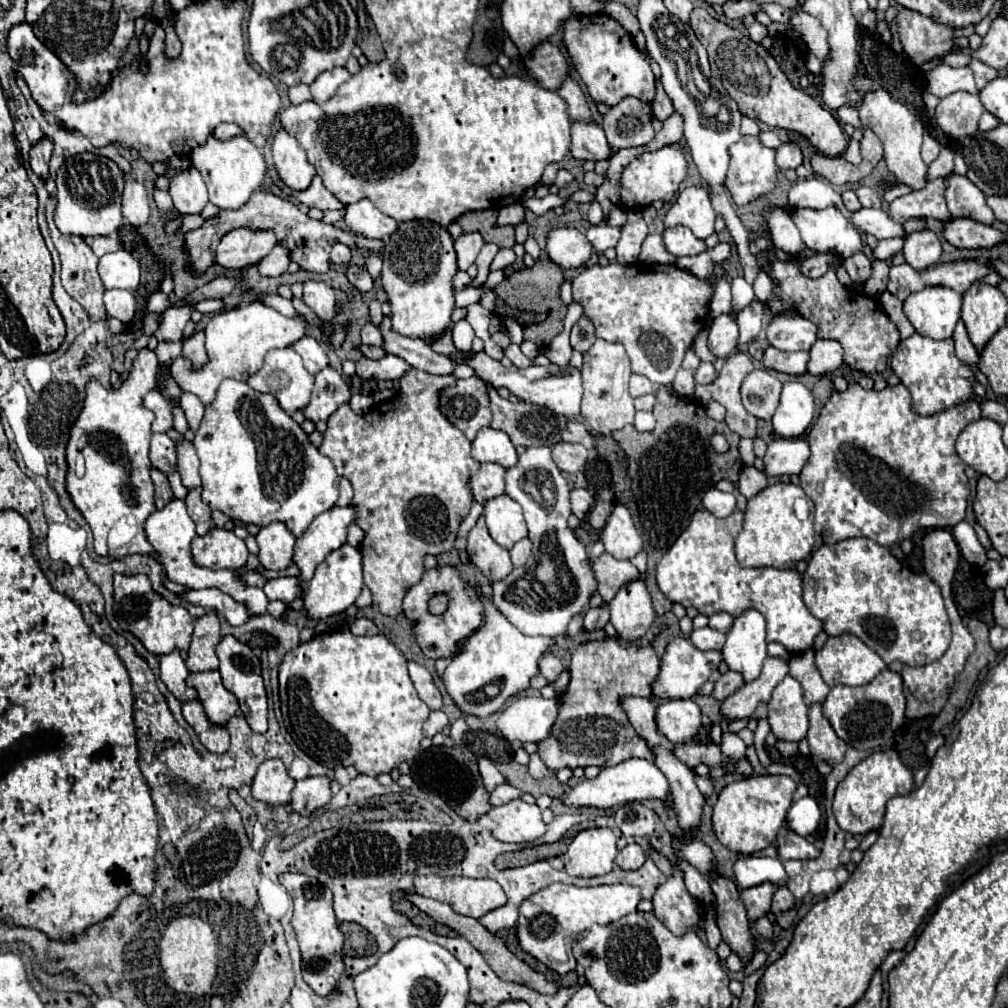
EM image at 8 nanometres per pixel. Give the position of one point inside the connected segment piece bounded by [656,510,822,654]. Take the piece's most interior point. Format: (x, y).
(700, 570)

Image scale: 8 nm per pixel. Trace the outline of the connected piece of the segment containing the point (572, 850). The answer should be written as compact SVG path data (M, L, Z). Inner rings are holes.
M610 828L582 830L562 856L570 876L604 876L612 870L618 854L616 836Z

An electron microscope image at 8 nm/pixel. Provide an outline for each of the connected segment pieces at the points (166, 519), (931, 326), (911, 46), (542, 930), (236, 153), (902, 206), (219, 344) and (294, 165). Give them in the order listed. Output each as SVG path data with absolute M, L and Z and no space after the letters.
M170 500L162 510L156 510L148 516L146 524L144 524L144 532L146 532L146 540L154 546L154 550L158 552L158 562L164 568L164 574L168 580L188 586L188 588L218 588L224 594L232 596L236 602L246 604L248 610L252 614L264 614L266 606L268 606L268 598L262 592L262 588L258 586L248 586L244 580L240 580L236 570L210 570L210 568L198 568L192 562L192 554L190 554L190 542L196 536L194 532L194 522L186 512L186 504L182 500Z
M926 286L904 300L904 314L920 336L950 338L960 318L962 294L946 286Z
M902 8L896 16L902 48L912 64L922 66L934 58L944 60L956 46L956 28L944 26L920 12Z
M550 884L522 900L520 916L518 916L518 924L516 924L518 944L524 952L534 956L546 968L550 968L558 974L566 974L566 972L574 970L574 966L576 966L570 946L580 936L580 932L588 930L592 924L610 924L610 922L634 912L638 902L640 902L638 888L628 886L628 884L594 886L594 888Z
M210 134L206 144L190 152L190 160L206 182L210 202L222 210L238 210L240 206L244 206L250 194L262 186L262 180L266 176L264 156L246 136L218 140L214 134Z
M936 178L928 182L922 190L896 198L890 204L890 218L894 218L896 222L906 222L908 218L920 218L920 216L950 220L952 216L948 214L944 194L946 194L946 180Z
M242 300L232 310L216 314L208 326L206 326L206 352L208 362L200 368L194 368L192 360L178 356L172 362L170 376L176 380L176 384L190 394L196 394L204 406L208 406L214 396L216 388L224 378L234 378L246 382L250 374L258 372L262 368L262 360L268 350L272 348L286 348L294 340L302 338L306 334L306 320L304 316L298 318L286 318L274 308L258 302L258 300Z
M280 130L272 142L272 154L276 172L290 190L300 192L310 186L316 170L308 164L304 150L298 146L294 136L290 136L286 130Z

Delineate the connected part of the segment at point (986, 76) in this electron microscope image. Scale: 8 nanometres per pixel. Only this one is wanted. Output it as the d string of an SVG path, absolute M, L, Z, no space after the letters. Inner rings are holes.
M972 58L972 62L970 62L970 68L974 70L974 76L976 76L976 86L978 86L978 90L982 90L990 80L994 80L994 78L998 78L998 72L994 70L994 68L990 68L990 66L986 66L986 64L982 64L982 62L978 62L976 58Z

